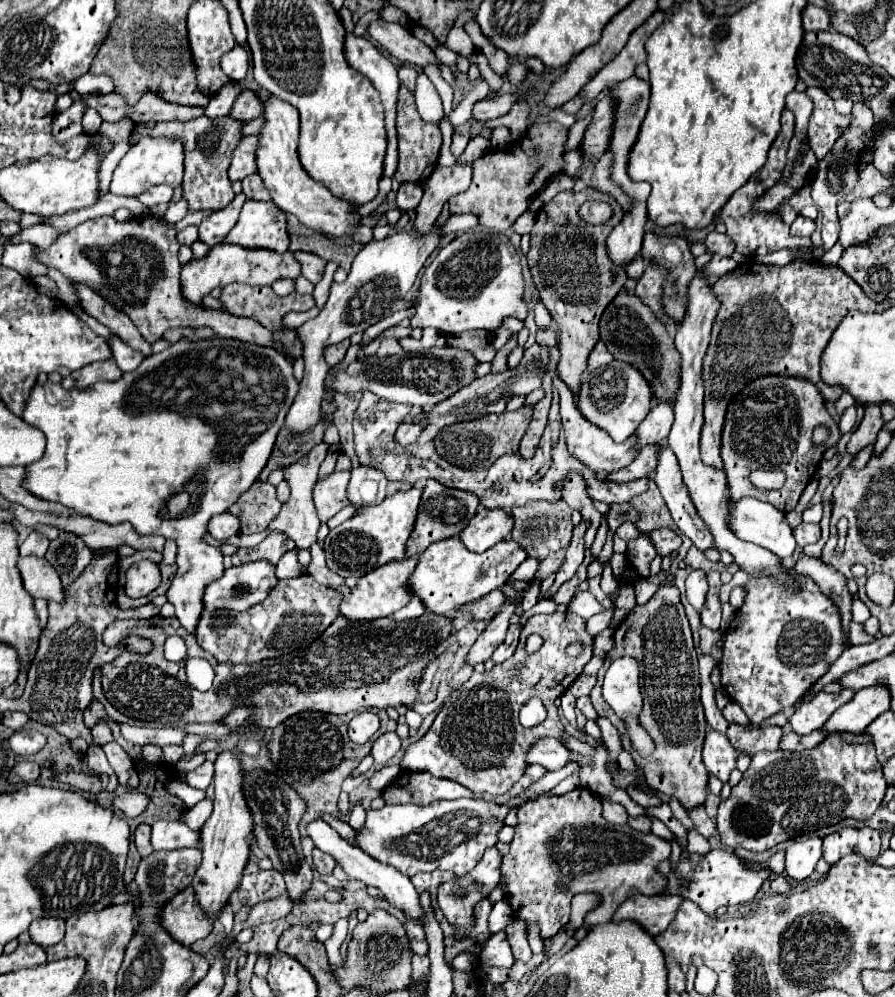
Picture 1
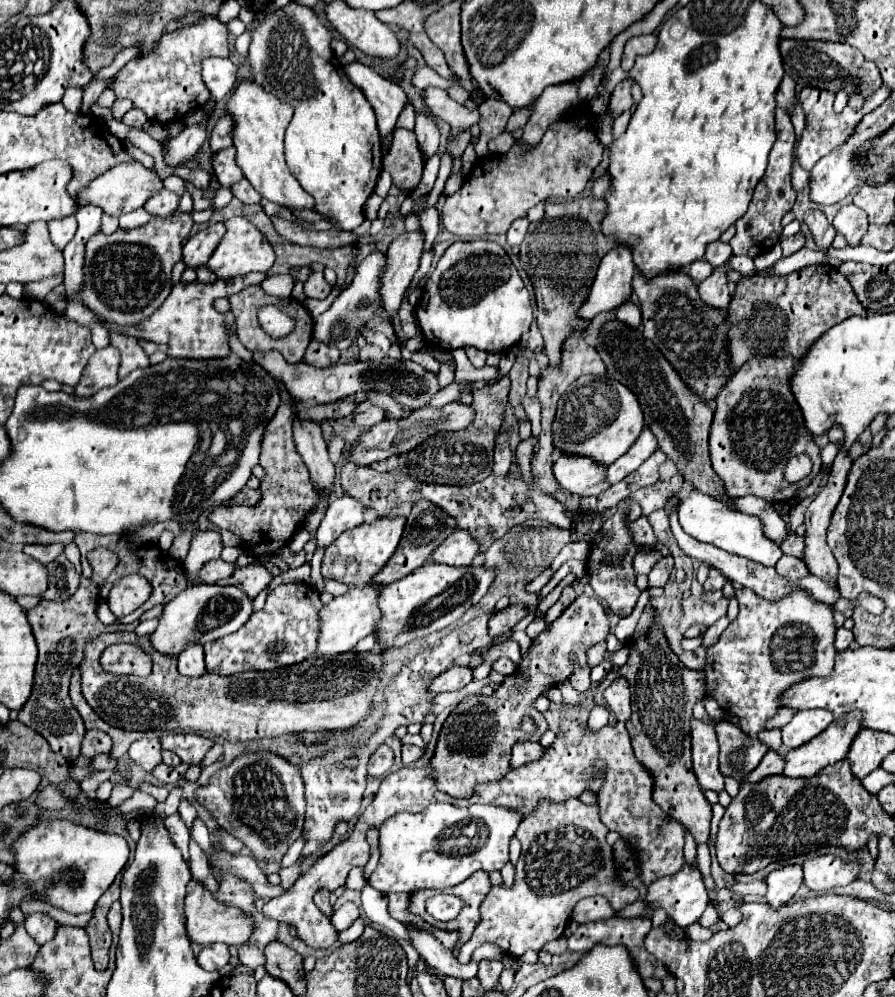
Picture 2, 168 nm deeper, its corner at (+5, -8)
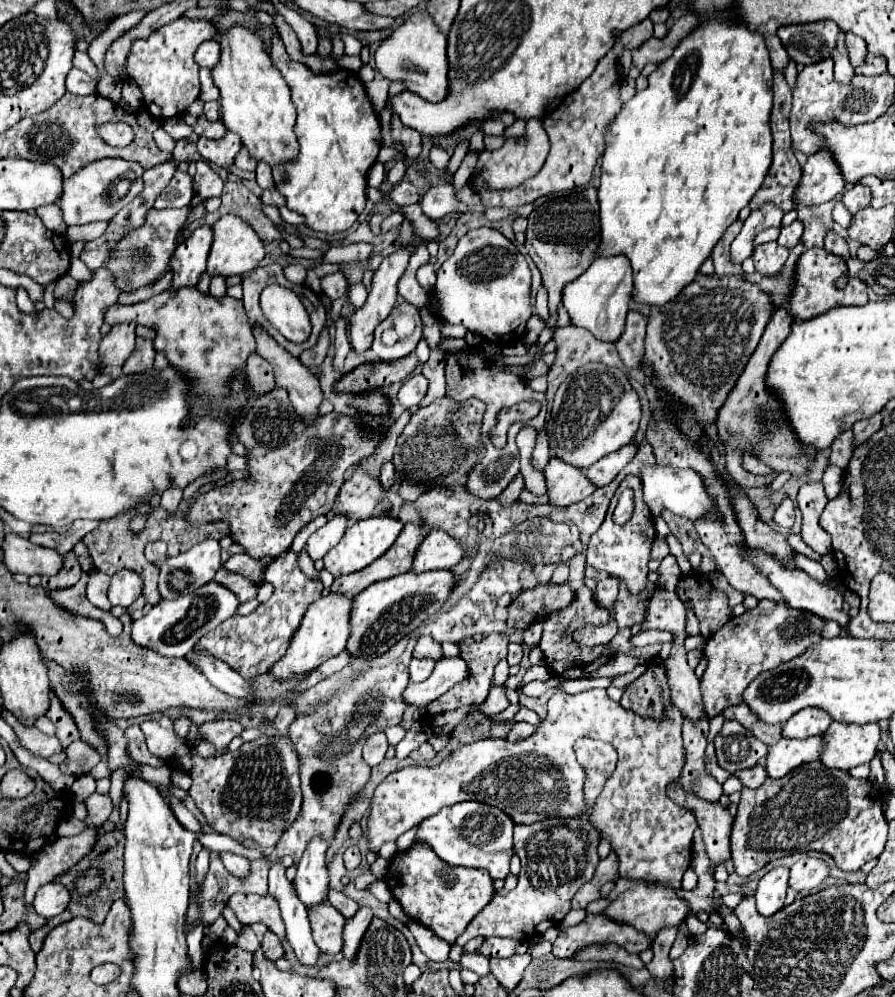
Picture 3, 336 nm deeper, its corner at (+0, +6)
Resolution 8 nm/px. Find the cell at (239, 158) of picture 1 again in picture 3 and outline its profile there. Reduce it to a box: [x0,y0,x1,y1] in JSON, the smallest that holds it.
[197,132,241,168]

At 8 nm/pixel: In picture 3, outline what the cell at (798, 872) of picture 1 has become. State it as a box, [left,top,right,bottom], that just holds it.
[755,866,789,916]

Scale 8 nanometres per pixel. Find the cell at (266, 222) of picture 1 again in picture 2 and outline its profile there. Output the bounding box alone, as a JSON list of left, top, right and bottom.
[206,216,274,280]

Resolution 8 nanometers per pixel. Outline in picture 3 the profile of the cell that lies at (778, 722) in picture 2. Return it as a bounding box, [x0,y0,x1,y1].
[723,703,759,729]

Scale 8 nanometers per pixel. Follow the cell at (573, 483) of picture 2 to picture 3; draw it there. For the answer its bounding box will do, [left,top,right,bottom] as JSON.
[545,458,595,506]

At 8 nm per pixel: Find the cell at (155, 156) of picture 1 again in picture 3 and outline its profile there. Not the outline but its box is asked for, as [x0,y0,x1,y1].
[57,158,143,224]

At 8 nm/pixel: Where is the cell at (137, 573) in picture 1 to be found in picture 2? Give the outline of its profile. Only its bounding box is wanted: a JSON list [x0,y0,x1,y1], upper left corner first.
[106,576,152,618]

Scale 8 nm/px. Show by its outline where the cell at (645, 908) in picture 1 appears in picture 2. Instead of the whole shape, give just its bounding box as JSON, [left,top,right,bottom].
[568,918,668,978]

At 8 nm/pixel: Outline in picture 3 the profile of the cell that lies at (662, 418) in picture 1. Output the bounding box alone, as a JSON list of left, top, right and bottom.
[585,442,639,486]

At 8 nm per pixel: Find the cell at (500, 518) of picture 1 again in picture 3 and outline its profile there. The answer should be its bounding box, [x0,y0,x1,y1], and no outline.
[411,530,465,572]

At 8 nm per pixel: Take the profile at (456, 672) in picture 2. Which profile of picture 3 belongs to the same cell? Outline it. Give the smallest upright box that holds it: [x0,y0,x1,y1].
[403,658,469,706]

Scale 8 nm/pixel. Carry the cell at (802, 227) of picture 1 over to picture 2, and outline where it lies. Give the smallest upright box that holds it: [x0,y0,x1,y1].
[780,232,804,256]

